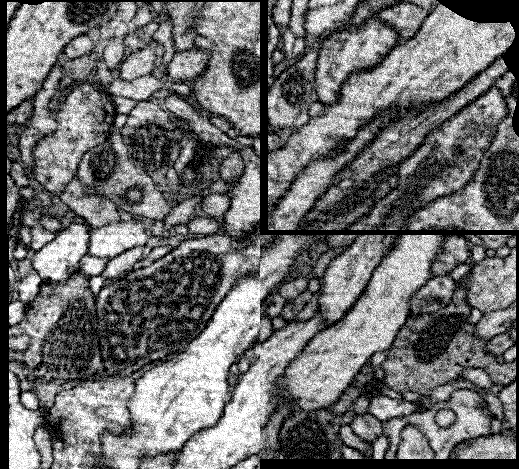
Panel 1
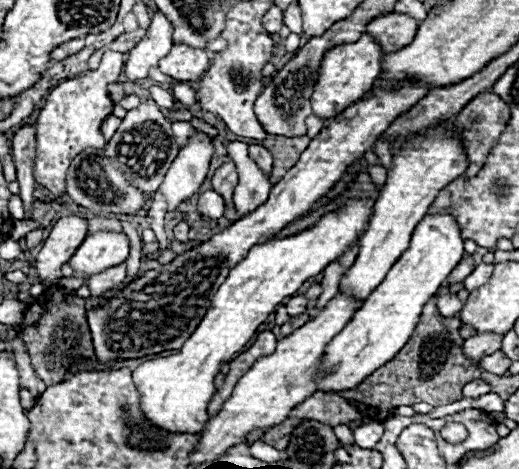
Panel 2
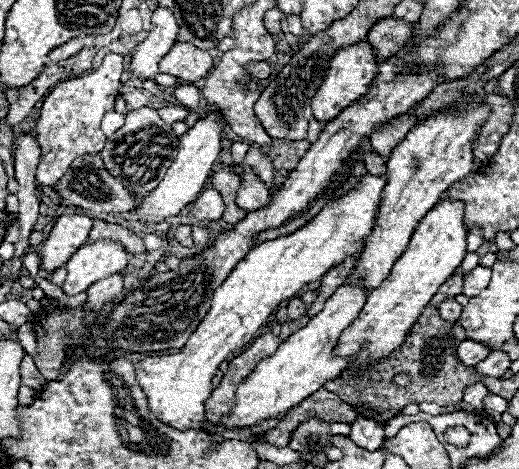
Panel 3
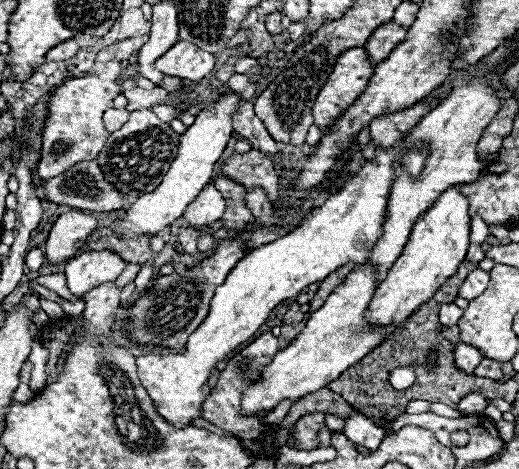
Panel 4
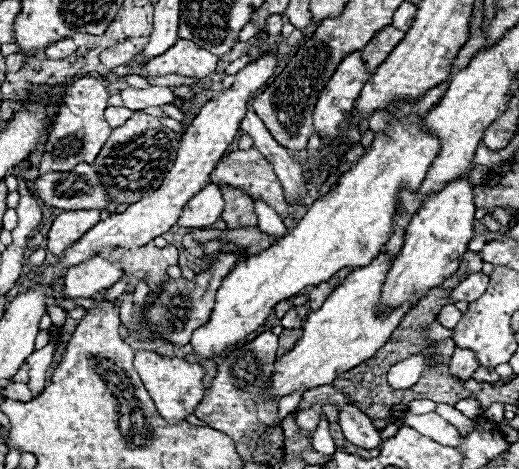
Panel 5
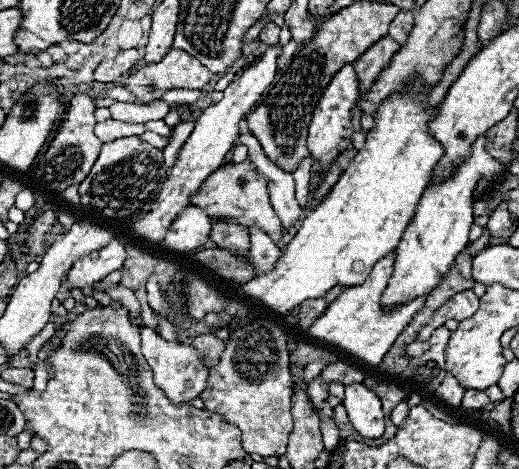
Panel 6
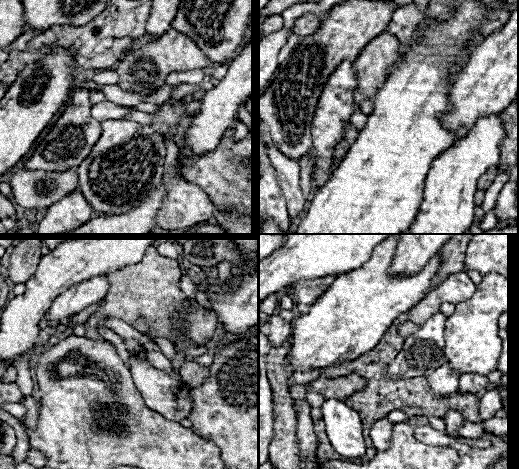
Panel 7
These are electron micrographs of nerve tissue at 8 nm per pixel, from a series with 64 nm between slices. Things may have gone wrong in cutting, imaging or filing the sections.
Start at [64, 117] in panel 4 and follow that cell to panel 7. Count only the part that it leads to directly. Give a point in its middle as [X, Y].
[65, 147]

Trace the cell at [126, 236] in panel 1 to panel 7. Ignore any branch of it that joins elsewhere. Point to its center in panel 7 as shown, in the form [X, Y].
[68, 304]

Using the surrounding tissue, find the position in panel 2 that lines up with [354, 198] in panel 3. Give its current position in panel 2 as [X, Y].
[354, 198]

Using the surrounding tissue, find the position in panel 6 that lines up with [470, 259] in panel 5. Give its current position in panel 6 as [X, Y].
[462, 274]

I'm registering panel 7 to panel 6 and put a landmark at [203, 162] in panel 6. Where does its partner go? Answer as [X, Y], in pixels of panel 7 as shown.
[203, 142]

